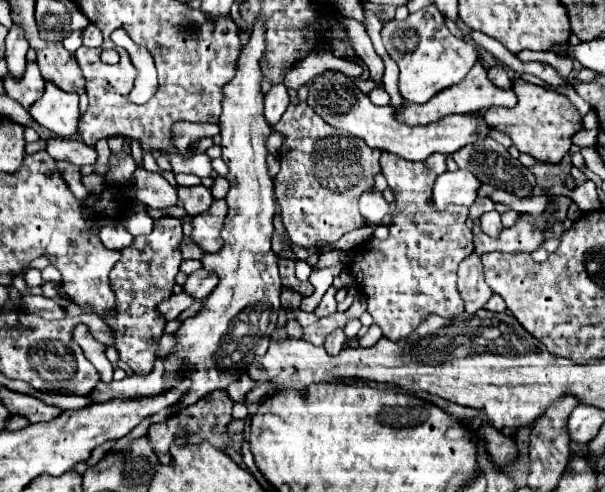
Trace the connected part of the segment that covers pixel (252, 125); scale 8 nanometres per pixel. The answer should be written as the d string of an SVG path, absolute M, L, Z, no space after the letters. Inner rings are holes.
M255 23L253 27L253 35L249 35L249 43L245 43L245 47L241 49L241 55L237 59L237 75L233 77L233 81L229 81L223 87L223 113L219 117L219 127L221 127L221 149L223 149L223 161L229 165L229 193L227 193L227 205L229 205L229 213L225 217L225 227L221 231L223 237L223 249L217 253L209 253L203 257L203 267L217 273L219 275L219 285L215 287L215 291L207 297L205 301L205 309L197 315L191 317L187 321L183 321L183 325L175 331L177 335L177 345L175 349L169 353L169 359L175 361L167 361L167 379L171 383L171 377L175 371L181 369L183 363L195 363L197 373L191 375L191 379L195 379L199 383L199 387L193 387L185 393L181 407L189 407L193 403L197 403L203 395L215 391L215 389L223 389L225 383L203 383L203 377L207 381L209 379L209 371L235 371L235 373L243 373L247 371L247 365L257 357L257 355L265 355L267 347L269 347L269 337L273 333L273 329L277 327L277 317L279 317L279 293L281 293L281 279L279 279L279 271L277 271L277 261L279 257L271 251L271 237L275 233L273 227L273 215L275 215L275 189L273 189L273 179L269 175L267 169L267 139L273 133L271 125L267 123L265 115L263 115L263 91L261 91L261 55L265 53L265 27L261 27L261 23Z

